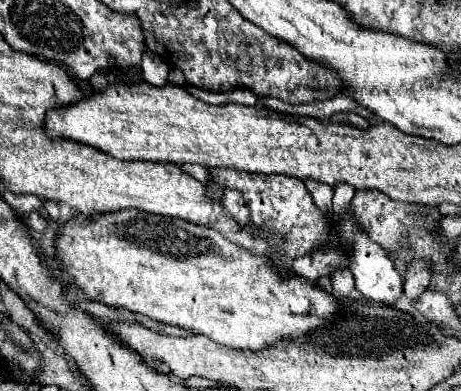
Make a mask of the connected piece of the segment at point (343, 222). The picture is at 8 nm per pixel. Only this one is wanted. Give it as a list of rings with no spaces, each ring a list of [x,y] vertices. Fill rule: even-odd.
[[[337,183],[333,193],[335,193],[333,195],[333,217],[337,221],[337,233],[339,233],[339,239],[343,243],[349,243],[345,247],[351,247],[351,251],[349,251],[349,255],[351,255],[349,257],[351,259],[349,269],[351,269],[351,273],[355,277],[355,289],[363,297],[367,297],[371,301],[381,301],[381,303],[391,305],[395,299],[399,299],[403,295],[403,279],[401,279],[399,271],[395,269],[393,261],[387,255],[387,251],[383,251],[377,243],[373,243],[365,235],[365,231],[361,227],[357,227],[357,223],[353,221],[353,215],[349,213],[349,203],[351,203],[351,197],[355,195],[355,189],[351,185],[347,185],[347,183]]]

